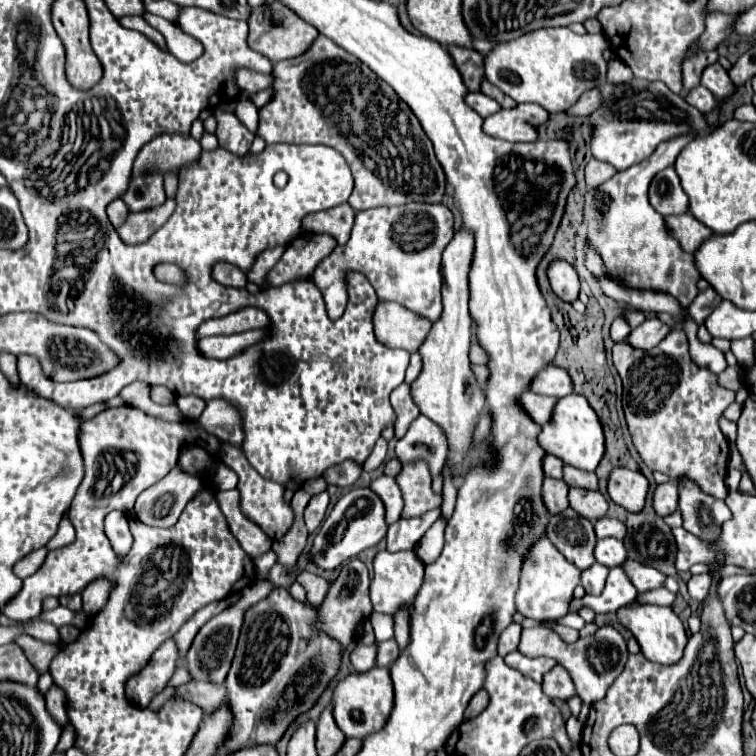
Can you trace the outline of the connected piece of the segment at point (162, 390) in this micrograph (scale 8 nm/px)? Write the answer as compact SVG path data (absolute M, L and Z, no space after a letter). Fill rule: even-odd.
M152 387L152 399L156 401L156 403L160 403L160 405L168 405L168 403L172 403L172 393L166 389L166 387Z

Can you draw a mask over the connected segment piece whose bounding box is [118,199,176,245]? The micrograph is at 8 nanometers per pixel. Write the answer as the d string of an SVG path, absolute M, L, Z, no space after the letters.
M168 199L158 209L130 213L128 219L126 219L126 223L118 229L120 239L124 243L128 243L128 245L136 245L136 243L148 241L148 237L154 235L168 221L168 217L174 213L174 209L176 209L176 201Z

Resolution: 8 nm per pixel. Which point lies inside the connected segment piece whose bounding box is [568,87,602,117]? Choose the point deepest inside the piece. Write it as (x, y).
(589, 102)

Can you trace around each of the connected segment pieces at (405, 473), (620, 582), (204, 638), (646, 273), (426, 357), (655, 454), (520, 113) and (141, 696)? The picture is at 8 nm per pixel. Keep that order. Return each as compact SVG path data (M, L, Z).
M414 461L402 465L402 473L396 477L402 495L404 495L404 511L402 517L420 517L422 513L438 507L442 497L436 495L430 487L432 477L428 465L424 461Z
M622 565L620 567L612 567L606 587L602 591L602 595L594 597L594 595L584 595L582 599L574 599L570 603L570 613L578 613L582 607L590 607L596 613L614 613L618 607L634 601L636 597L636 587L632 585L632 581L628 581L628 575L624 573Z
M256 581L256 583L248 585L242 591L242 597L240 597L240 601L236 605L226 607L222 613L212 617L198 631L190 651L186 655L186 663L188 663L188 671L190 671L192 679L196 679L196 681L210 681L210 683L216 683L216 685L220 685L226 679L226 673L230 669L230 663L232 663L232 657L234 657L234 651L236 651L236 641L238 641L238 635L240 635L240 627L242 627L246 609L254 607L258 601L264 601L272 593L272 589L276 589L276 585L268 583L268 581Z
M684 135L662 143L642 163L618 171L616 177L600 185L594 195L592 191L586 193L584 205L584 225L588 227L588 239L600 251L606 269L614 275L620 275L632 289L654 289L674 295L682 307L688 307L698 295L696 283L700 279L700 271L694 263L694 255L680 249L680 243L670 237L664 217L652 209L648 201L648 185L658 171L674 165L678 153L692 139L694 137Z
M460 229L454 239L448 243L442 255L442 303L444 311L440 315L440 321L432 323L432 329L426 337L426 341L420 345L420 355L422 355L422 373L418 379L412 383L412 397L416 405L420 407L420 413L436 421L446 433L448 433L448 443L450 443L450 453L448 461L452 463L452 475L466 473L476 459L480 459L486 443L482 443L470 457L464 461L464 453L470 447L472 441L472 431L476 427L476 417L480 415L484 407L484 395L482 389L478 387L474 373L470 369L470 359L468 359L468 347L470 347L470 327L472 327L472 317L468 311L468 271L470 271L470 261L472 261L472 249L474 249L474 239L472 233Z
M672 329L664 337L664 341L660 341L660 345L648 351L632 349L632 345L628 345L626 341L618 341L614 343L614 349L612 349L612 361L624 383L622 403L624 403L626 423L632 433L634 445L640 457L646 461L646 465L652 471L660 471L668 475L670 479L688 475L702 487L702 491L724 499L728 493L724 477L726 477L726 467L728 467L728 457L730 457L730 445L718 427L718 417L734 401L736 393L718 387L716 375L712 375L708 369L698 367L690 359L688 339L682 329Z
M522 103L516 109L502 109L484 119L484 133L506 141L536 141L538 127L550 119L550 113L536 103Z
M168 639L164 645L160 645L160 649L156 649L156 653L150 657L148 665L132 675L126 683L126 697L128 701L132 701L132 705L138 707L146 707L150 703L150 699L160 693L166 685L166 681L172 677L174 667L178 661L178 651L172 639Z

